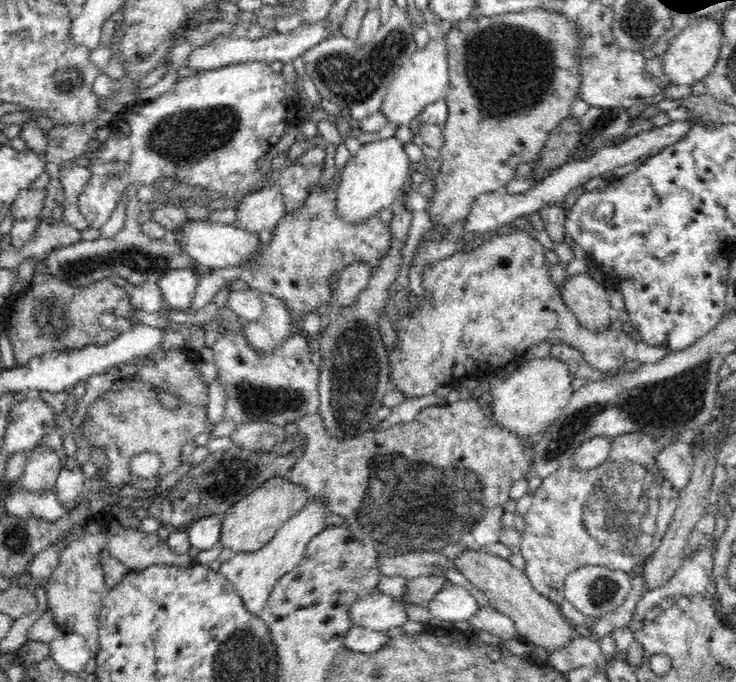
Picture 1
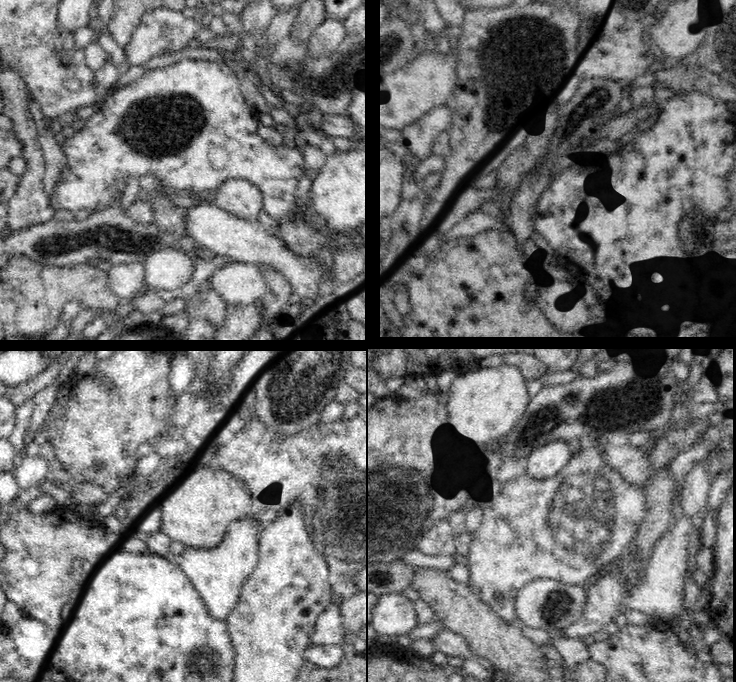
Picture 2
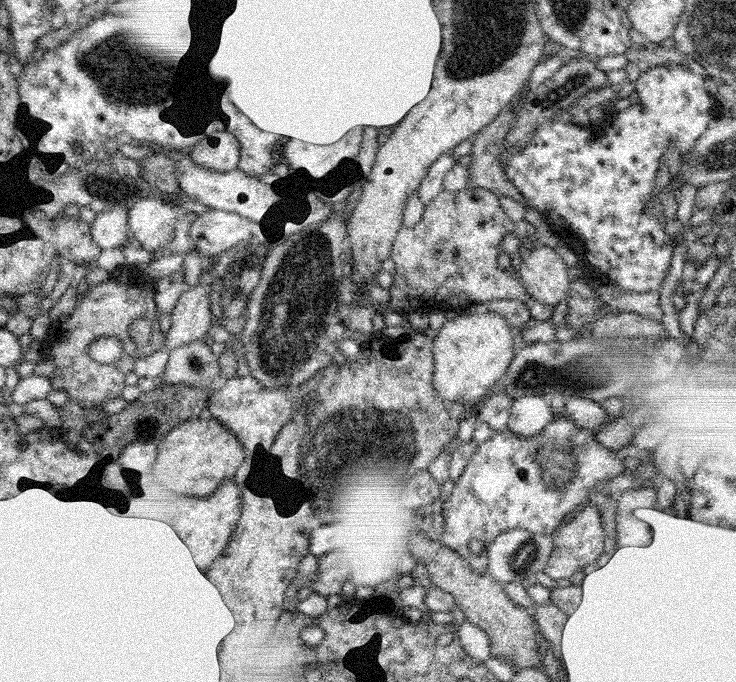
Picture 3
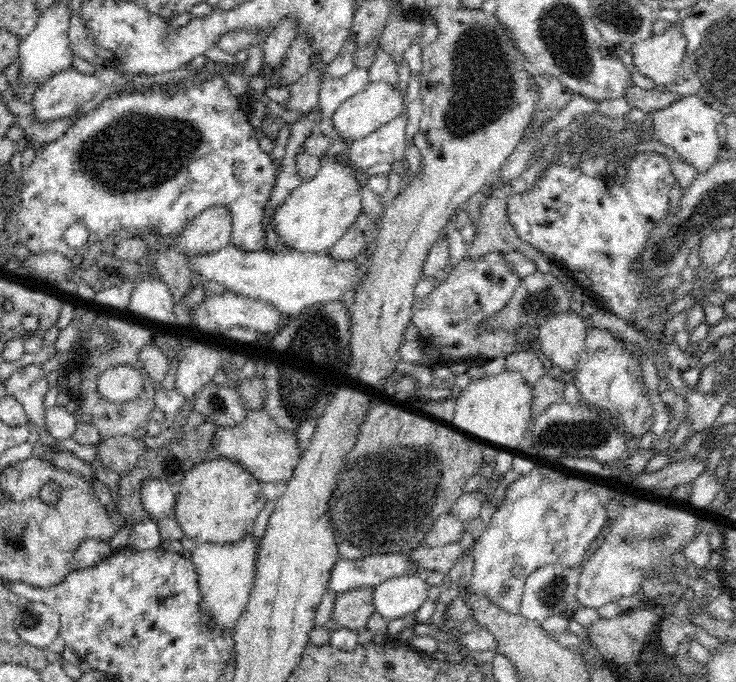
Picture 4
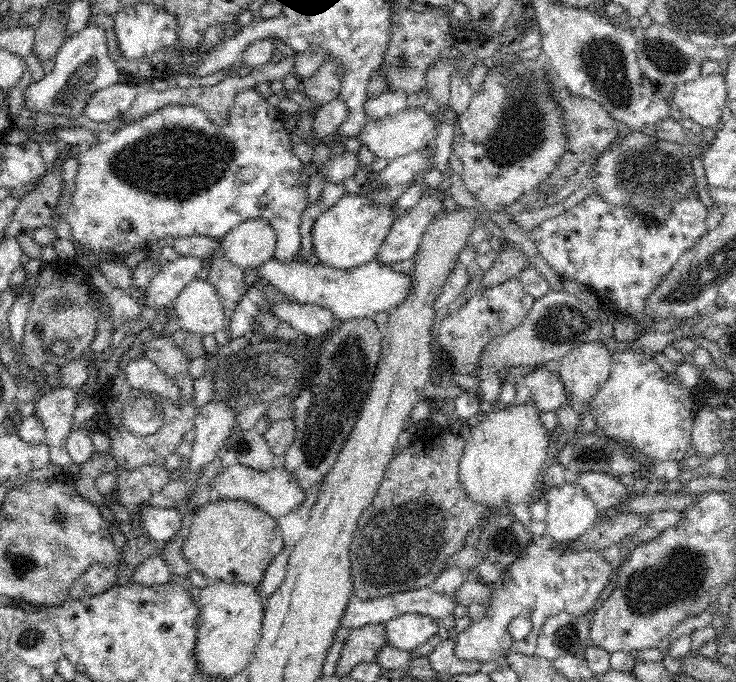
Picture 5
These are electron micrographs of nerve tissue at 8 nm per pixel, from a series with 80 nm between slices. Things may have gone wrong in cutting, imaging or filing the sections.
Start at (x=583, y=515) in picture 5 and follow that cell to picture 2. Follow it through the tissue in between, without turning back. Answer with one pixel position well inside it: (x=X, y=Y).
(x=547, y=462)

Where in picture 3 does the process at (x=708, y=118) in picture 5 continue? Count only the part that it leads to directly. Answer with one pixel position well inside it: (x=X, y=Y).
(x=656, y=17)

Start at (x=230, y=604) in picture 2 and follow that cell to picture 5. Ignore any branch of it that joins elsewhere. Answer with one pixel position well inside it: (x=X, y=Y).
(x=232, y=617)

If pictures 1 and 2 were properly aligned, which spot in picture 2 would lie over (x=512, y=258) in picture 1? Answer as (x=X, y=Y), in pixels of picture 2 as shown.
(x=481, y=254)

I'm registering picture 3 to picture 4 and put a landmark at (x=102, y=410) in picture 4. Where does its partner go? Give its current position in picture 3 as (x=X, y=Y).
(x=81, y=374)

